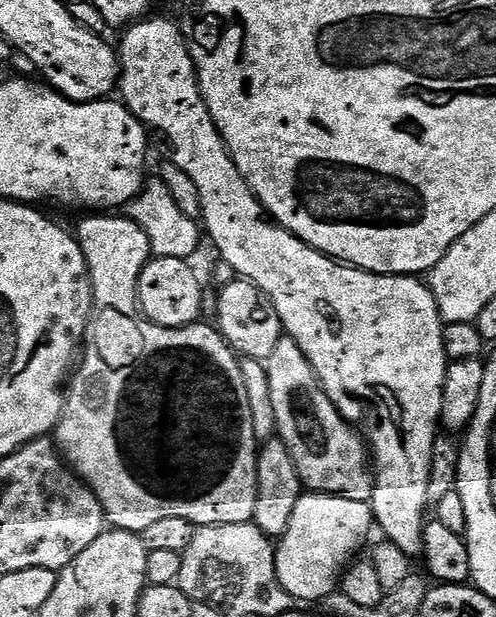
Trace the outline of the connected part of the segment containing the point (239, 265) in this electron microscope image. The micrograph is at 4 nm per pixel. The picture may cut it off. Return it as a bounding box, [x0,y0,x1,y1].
[120,16,448,556]

